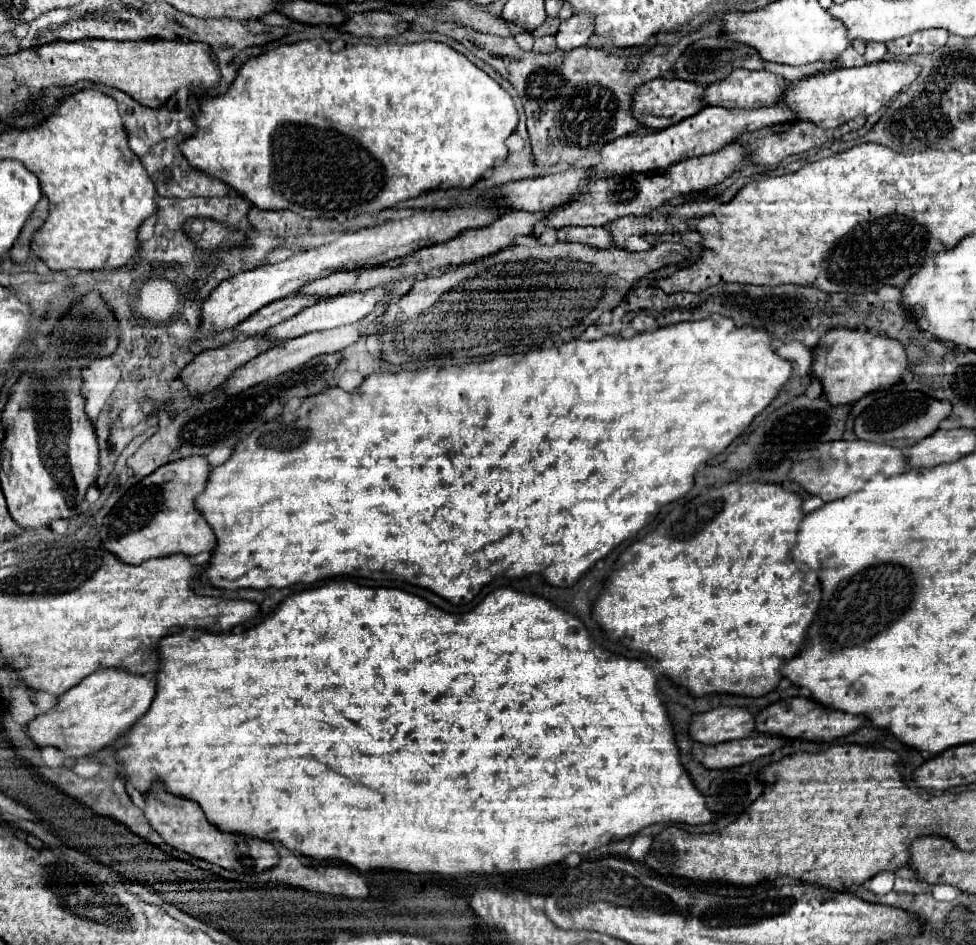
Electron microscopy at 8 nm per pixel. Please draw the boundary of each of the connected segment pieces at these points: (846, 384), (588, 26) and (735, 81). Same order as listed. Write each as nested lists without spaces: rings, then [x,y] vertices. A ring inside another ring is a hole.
[[[834,328],[828,330],[812,352],[810,376],[820,380],[822,392],[832,406],[854,404],[868,392],[890,388],[900,380],[900,374],[908,368],[906,350],[902,344],[888,336],[874,336],[864,330]]]
[[[578,12],[560,24],[556,42],[560,50],[572,50],[590,40],[594,34],[594,18],[588,12]]]
[[[736,68],[724,80],[708,84],[704,104],[720,108],[764,108],[774,106],[784,94],[788,82],[772,72],[750,72]],[[782,82],[782,84],[780,84]]]

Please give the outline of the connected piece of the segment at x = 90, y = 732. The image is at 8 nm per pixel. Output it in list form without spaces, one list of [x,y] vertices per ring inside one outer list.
[[[98,670],[58,696],[52,710],[38,714],[28,726],[28,738],[36,748],[54,746],[64,752],[66,758],[80,758],[96,754],[110,746],[122,732],[126,732],[140,716],[146,714],[156,694],[152,678],[134,676],[124,670]]]

